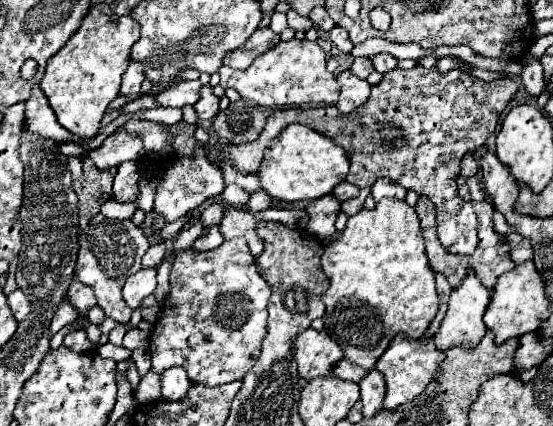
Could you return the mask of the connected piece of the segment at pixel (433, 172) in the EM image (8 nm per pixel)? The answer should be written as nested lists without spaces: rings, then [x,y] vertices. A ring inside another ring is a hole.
[[[394,68],[382,76],[378,86],[372,86],[372,94],[366,104],[354,108],[350,114],[340,114],[334,106],[276,110],[268,116],[262,134],[254,142],[240,146],[206,144],[204,152],[210,162],[222,160],[242,174],[254,174],[260,168],[266,146],[282,128],[294,122],[306,124],[344,148],[350,160],[348,182],[358,188],[366,188],[372,186],[376,178],[388,176],[406,190],[428,196],[436,206],[436,234],[442,246],[452,254],[472,254],[478,244],[478,220],[472,204],[462,200],[456,192],[460,158],[466,152],[474,152],[496,132],[500,114],[516,90],[518,84],[508,76],[482,82],[460,70],[450,70],[442,76],[434,68]]]

